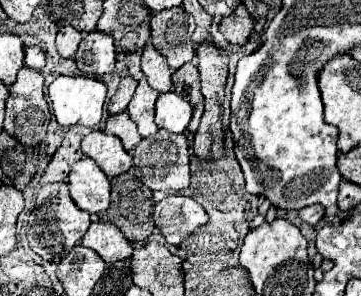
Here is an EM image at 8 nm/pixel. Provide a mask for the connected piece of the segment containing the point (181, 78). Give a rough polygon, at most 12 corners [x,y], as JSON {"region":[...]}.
{"region":[[195,64],[173,72],[173,92],[187,92],[193,106],[189,130],[197,130],[203,94]]}

